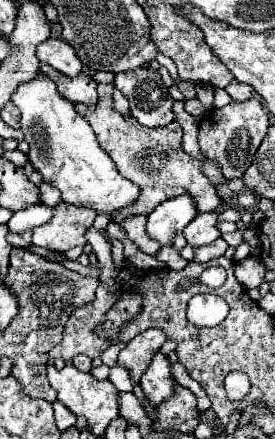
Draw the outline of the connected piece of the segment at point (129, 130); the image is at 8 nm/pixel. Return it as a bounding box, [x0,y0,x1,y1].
[76,85,222,221]

